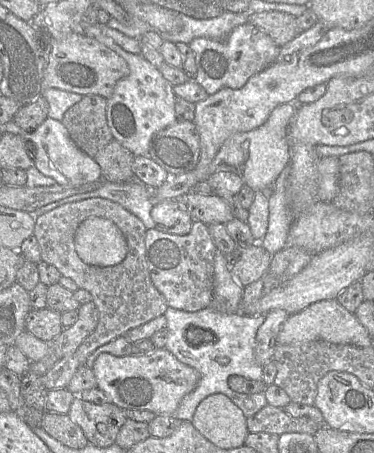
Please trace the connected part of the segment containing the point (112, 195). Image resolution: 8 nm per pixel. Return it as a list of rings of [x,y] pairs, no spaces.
[[[135,178],[124,183],[102,181],[93,191],[72,195],[49,203],[30,214],[36,218],[61,205],[90,198],[103,198],[114,201],[141,219],[147,229],[155,227],[151,216],[151,209],[155,203],[153,191]]]

